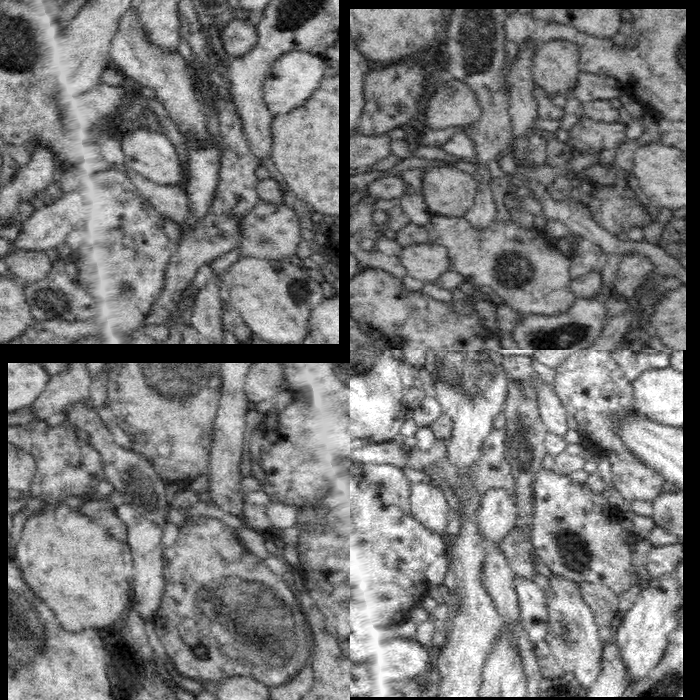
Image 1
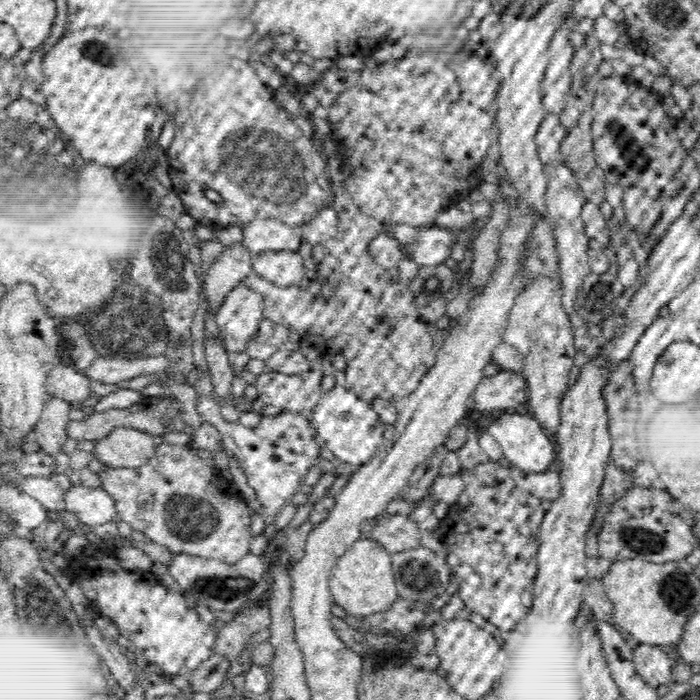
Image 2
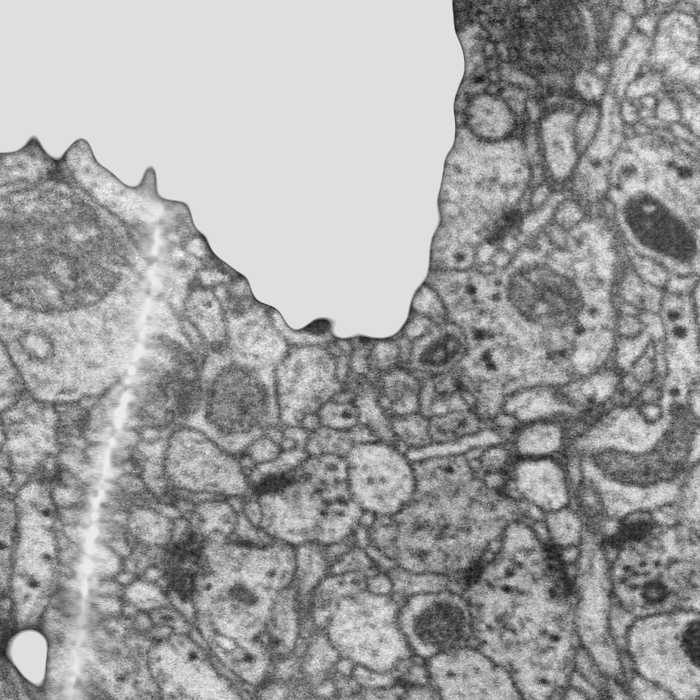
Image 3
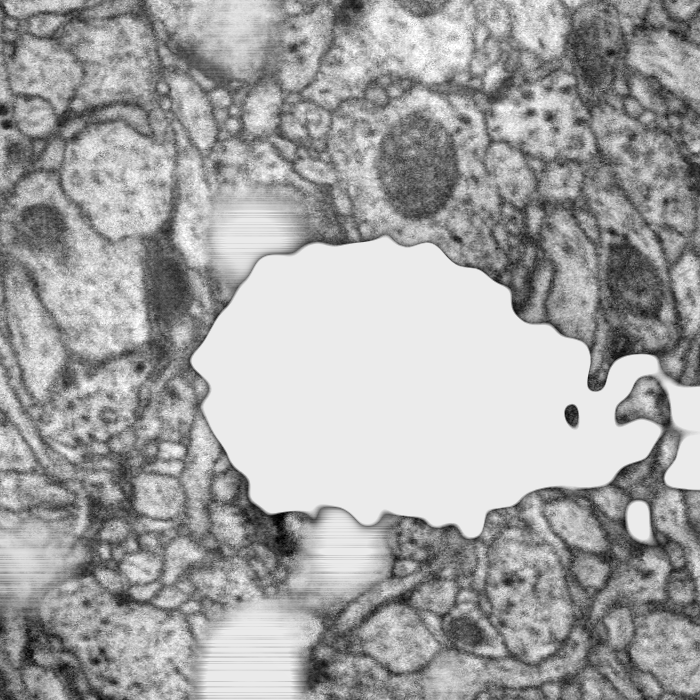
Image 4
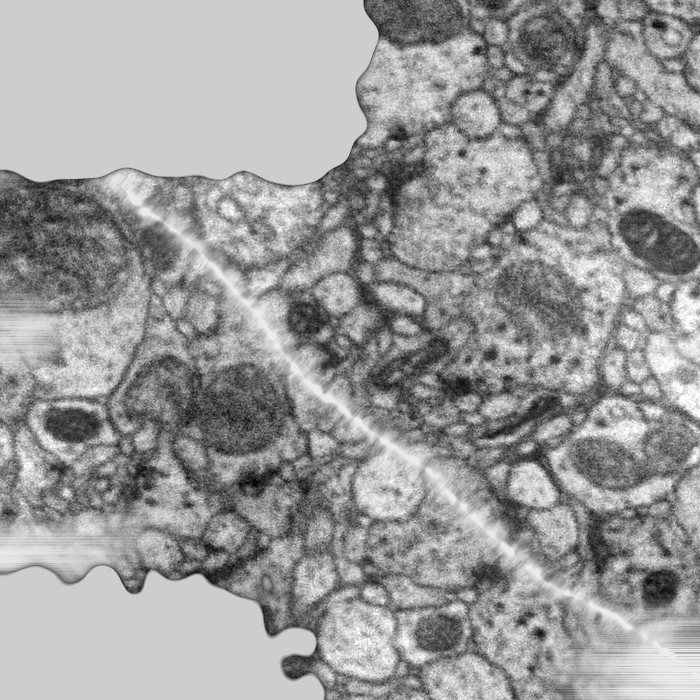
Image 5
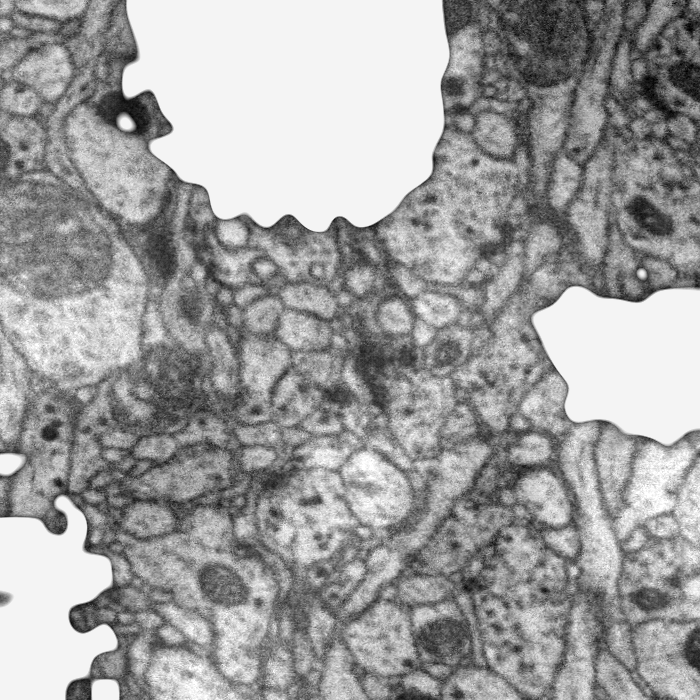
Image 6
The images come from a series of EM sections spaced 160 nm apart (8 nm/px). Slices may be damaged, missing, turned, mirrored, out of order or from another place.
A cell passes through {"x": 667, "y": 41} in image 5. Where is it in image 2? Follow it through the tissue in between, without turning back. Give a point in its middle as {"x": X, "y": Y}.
{"x": 662, "y": 21}

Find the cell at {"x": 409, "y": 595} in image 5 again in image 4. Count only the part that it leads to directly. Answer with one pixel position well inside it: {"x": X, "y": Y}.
{"x": 438, "y": 595}

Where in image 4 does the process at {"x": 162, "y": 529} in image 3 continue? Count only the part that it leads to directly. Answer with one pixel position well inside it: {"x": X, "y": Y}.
{"x": 161, "y": 497}

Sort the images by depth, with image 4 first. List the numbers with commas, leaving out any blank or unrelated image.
4, 1, 2, 6, 3, 5

